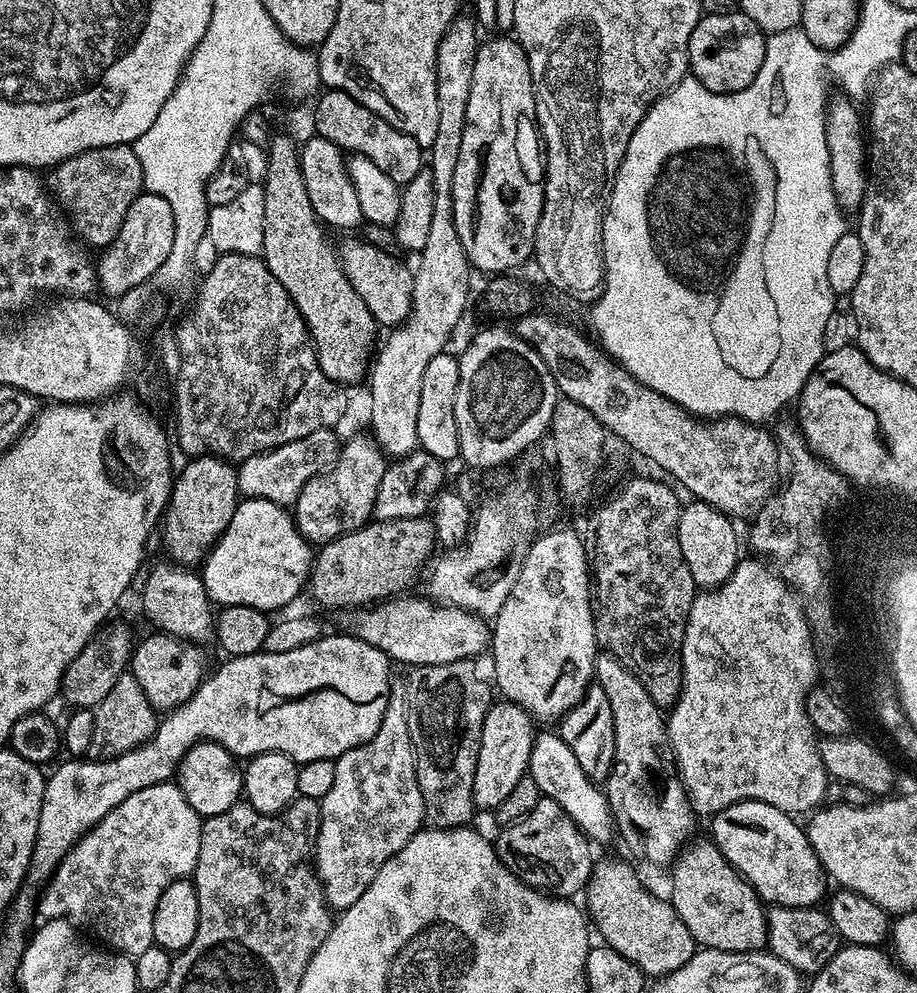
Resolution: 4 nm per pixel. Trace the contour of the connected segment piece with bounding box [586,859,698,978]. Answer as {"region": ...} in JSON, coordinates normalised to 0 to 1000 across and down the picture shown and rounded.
{"region":[[[651,865],[646,872],[646,883],[641,885],[640,902],[639,918],[649,938],[650,935],[654,938],[653,946],[698,975],[703,984],[730,983],[735,977],[748,973],[748,969],[752,969],[752,965],[761,957],[758,945],[752,941],[752,937],[748,937],[748,928],[739,924],[733,909],[727,905],[719,906],[713,899],[706,898],[697,880],[680,866]]]}

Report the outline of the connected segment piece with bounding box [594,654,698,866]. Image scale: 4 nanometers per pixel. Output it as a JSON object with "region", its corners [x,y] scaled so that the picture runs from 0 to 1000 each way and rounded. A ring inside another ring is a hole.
{"region":[[[654,659],[650,662],[650,671],[648,674],[648,685],[656,691],[656,695],[661,695],[661,703],[665,703],[665,715],[670,723],[670,767],[667,774],[661,787],[661,801],[663,803],[663,812],[667,815],[667,825],[670,827],[671,837],[674,842],[680,845],[680,850],[695,862],[698,866],[703,866],[707,870],[725,870],[732,871],[736,867],[739,859],[743,857],[744,852],[751,849],[752,843],[750,841],[755,838],[755,833],[758,832],[759,826],[761,827],[760,819],[755,817],[755,810],[750,807],[750,799],[746,796],[743,782],[739,780],[736,772],[730,768],[731,761],[726,756],[726,725],[722,720],[721,713],[709,703],[709,699],[704,699],[704,693],[696,687],[694,680],[687,675],[683,675],[683,671],[678,671],[678,667],[674,667],[671,661],[662,659]]]}

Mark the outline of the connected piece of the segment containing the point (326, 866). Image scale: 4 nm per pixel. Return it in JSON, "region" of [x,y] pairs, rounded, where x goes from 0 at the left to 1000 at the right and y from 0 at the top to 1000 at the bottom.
{"region":[[[429,688],[425,697],[421,719],[417,719],[417,731],[412,731],[408,743],[366,762],[364,789],[348,807],[349,831],[345,841],[342,873],[345,883],[353,894],[353,906],[362,916],[386,912],[386,908],[395,904],[399,892],[408,888],[408,880],[412,880],[421,867],[430,864],[430,860],[434,860],[434,856],[438,856],[438,852],[443,852],[443,848],[447,848],[462,830],[462,809],[460,796],[456,796],[454,764],[443,727],[439,688]]]}

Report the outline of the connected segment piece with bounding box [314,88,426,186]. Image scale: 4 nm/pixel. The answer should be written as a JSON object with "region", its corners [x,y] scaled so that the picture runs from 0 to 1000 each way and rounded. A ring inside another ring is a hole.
{"region":[[[360,89],[350,92],[348,97],[349,102],[342,105],[345,133],[348,137],[364,143],[376,154],[403,159],[403,163],[408,163],[408,167],[412,167],[412,171],[417,171],[417,175],[421,175],[421,179],[429,181],[433,187],[447,184],[463,168],[463,154],[456,143],[447,139],[447,135],[438,135],[438,131],[425,127],[425,123],[373,91]]]}

